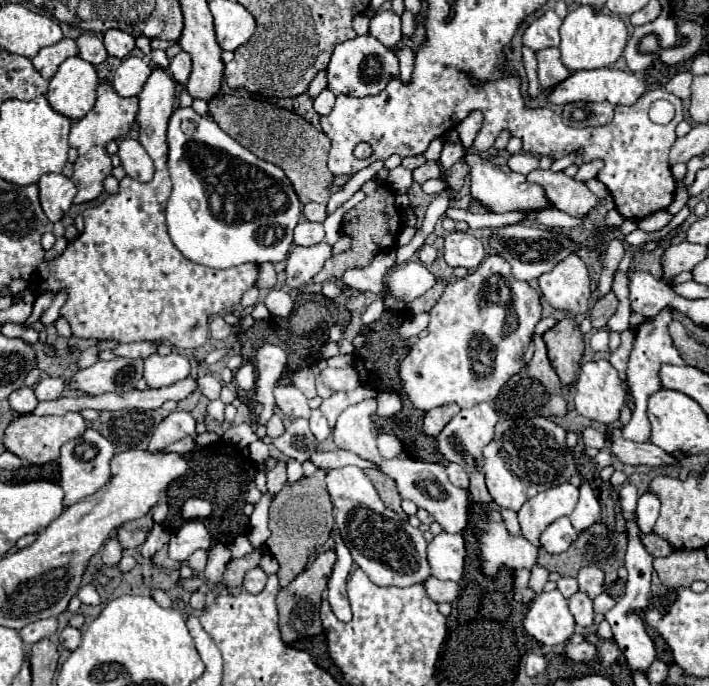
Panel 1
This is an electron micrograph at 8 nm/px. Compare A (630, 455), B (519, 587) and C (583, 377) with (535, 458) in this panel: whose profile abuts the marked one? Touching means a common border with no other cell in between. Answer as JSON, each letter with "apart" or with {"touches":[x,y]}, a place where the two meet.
{"A":"apart","B":"apart","C":"apart"}

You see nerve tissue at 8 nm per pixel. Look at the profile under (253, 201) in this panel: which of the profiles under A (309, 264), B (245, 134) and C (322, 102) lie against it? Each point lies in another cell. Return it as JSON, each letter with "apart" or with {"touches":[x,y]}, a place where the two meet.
{"A":{"touches":[289,252]},"B":{"touches":[258,157]},"C":"apart"}

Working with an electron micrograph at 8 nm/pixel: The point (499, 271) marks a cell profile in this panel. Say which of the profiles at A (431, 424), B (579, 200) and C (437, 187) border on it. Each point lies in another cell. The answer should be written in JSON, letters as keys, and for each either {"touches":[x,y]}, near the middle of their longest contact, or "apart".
{"A":{"touches":[445,404]},"B":"apart","C":"apart"}

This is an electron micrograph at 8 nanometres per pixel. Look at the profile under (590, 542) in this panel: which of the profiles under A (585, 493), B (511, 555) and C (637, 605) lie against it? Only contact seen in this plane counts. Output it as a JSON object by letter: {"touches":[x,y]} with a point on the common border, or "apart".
{"A":{"touches":[590,526]},"B":{"touches":[537,557]},"C":{"touches":[626,547]}}

